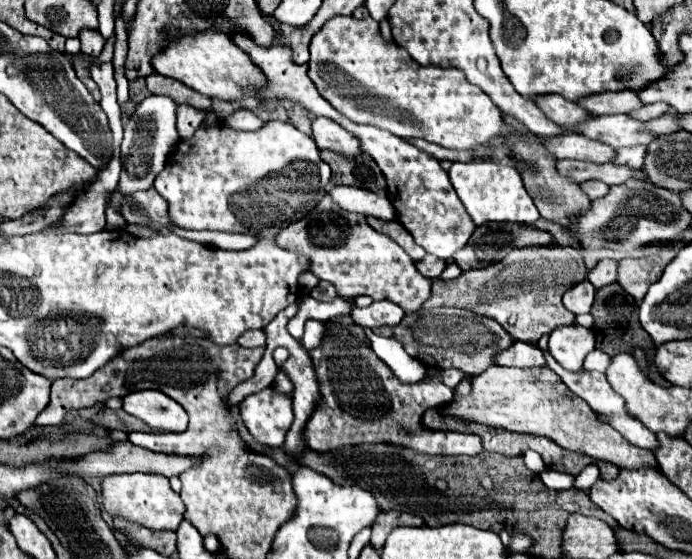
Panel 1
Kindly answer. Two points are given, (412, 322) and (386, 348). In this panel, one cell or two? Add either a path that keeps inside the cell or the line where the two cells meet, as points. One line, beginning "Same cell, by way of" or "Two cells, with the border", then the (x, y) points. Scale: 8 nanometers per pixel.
Two cells, with the border (373, 330), (373, 333), (378, 336), (400, 341), (405, 351), (411, 357), (417, 359), (419, 363), (422, 363), (426, 370)

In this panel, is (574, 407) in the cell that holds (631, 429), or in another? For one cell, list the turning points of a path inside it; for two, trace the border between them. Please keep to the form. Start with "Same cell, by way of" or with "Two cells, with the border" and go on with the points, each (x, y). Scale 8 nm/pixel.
Two cells, with the border (547, 366), (559, 375), (565, 382), (565, 385), (575, 395), (585, 400), (589, 407), (596, 411), (597, 415)

